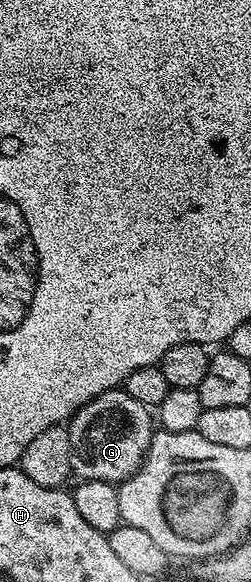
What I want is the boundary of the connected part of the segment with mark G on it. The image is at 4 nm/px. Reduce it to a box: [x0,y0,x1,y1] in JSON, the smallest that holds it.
[69,389,157,485]

